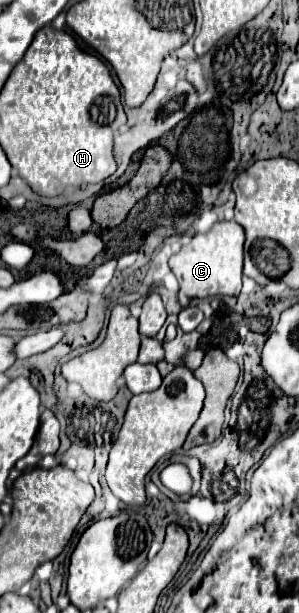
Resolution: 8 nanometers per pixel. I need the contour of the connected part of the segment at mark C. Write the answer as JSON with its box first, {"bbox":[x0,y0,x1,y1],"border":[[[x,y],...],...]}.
{"bbox":[170,222,244,306],"border":[[[216,222],[206,234],[196,234],[178,254],[170,258],[170,268],[180,282],[180,304],[188,306],[194,298],[238,296],[242,287],[242,246],[244,230],[236,222]]]}

